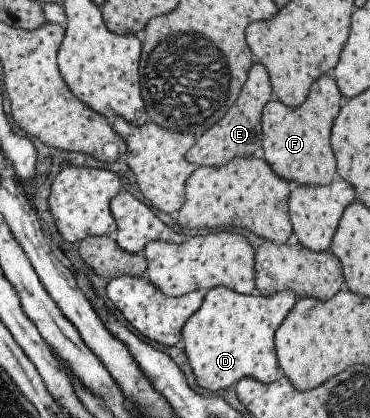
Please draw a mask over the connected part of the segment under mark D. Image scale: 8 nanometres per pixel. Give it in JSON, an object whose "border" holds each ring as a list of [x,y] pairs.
{"border":[[[224,286],[210,288],[204,295],[200,307],[188,317],[181,329],[180,345],[197,385],[214,393],[218,389],[230,387],[242,378],[251,377],[263,384],[276,380],[281,372],[275,356],[273,337],[294,301],[296,295],[292,290],[275,293],[272,297],[262,297],[258,293],[240,295]]]}

